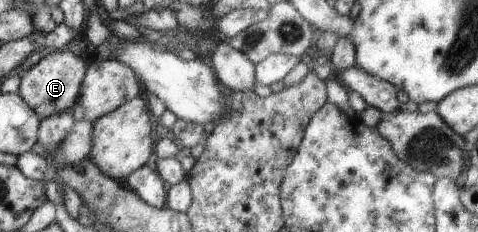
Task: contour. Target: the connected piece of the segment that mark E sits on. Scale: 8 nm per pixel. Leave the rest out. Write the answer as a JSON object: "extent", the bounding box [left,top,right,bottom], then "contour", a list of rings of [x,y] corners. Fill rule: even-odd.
{"extent":[19,49,87,120],"contour":[[[57,49],[28,69],[20,79],[19,95],[32,107],[40,120],[69,110],[79,97],[80,87],[87,69],[85,60],[68,49]]]}

